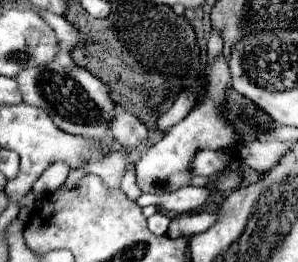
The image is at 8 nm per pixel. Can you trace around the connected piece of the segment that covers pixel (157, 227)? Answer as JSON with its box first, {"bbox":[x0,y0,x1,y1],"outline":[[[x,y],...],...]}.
{"bbox":[147,213,171,235],"outline":[[[155,213],[153,217],[147,219],[147,225],[155,235],[165,235],[169,223],[171,223],[171,215],[165,215],[165,213]]]}

